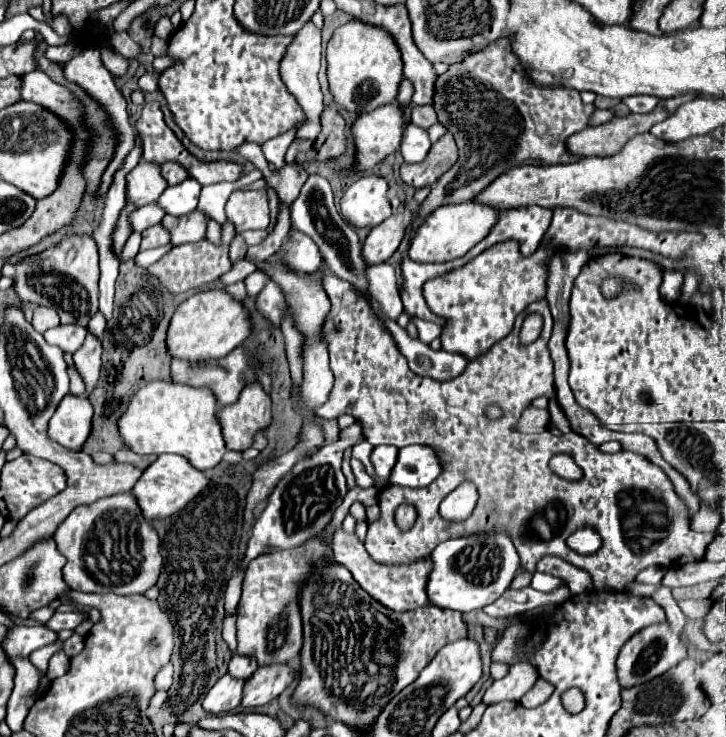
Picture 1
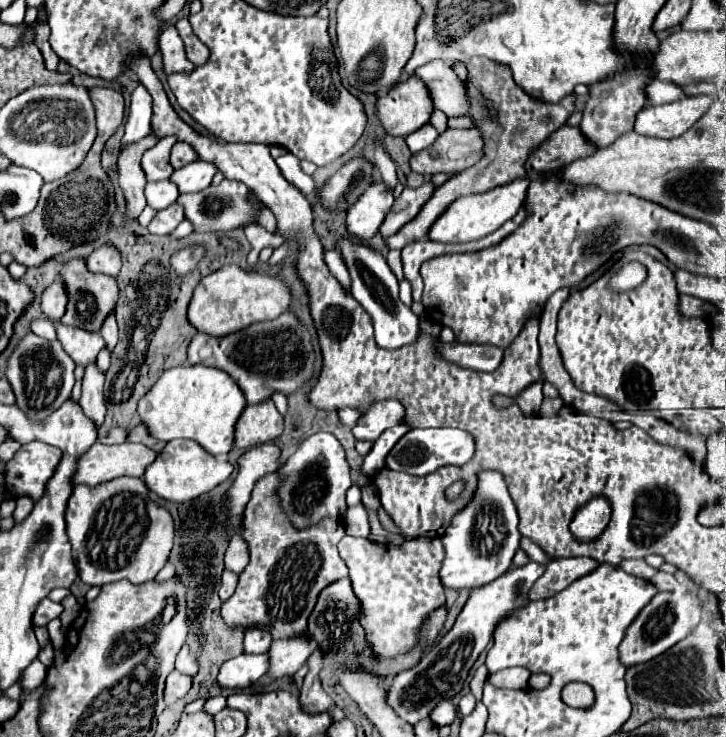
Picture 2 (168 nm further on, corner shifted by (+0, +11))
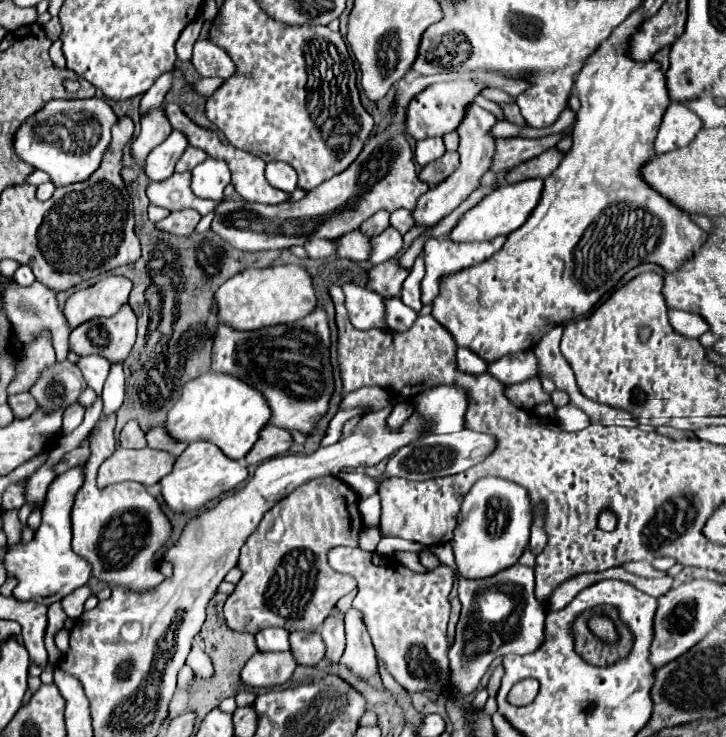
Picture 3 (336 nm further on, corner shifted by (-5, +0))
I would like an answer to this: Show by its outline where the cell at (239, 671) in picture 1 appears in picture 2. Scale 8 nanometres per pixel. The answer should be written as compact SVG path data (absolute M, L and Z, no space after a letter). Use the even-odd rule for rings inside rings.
M249 628L245 630L245 640L243 640L243 652L245 654L265 654L271 646L271 636L259 628Z

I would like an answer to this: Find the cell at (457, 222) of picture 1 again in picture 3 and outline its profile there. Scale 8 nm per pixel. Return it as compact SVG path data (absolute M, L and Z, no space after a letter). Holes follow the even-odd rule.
M528 179L528 181L520 181L516 185L506 183L506 185L498 187L496 191L486 195L476 207L472 207L468 213L464 213L460 223L452 229L450 239L456 239L456 241L484 241L484 239L494 239L498 235L510 235L534 211L534 207L540 201L542 187L544 187L542 179Z

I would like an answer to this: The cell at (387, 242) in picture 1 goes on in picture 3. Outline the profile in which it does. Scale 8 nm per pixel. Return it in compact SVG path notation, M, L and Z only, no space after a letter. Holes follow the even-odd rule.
M472 105L472 111L468 113L468 119L464 119L464 123L456 129L460 135L460 167L440 185L432 187L428 193L424 193L420 197L420 203L416 205L416 211L412 211L416 223L424 223L424 225L434 225L438 223L442 217L450 215L462 201L466 201L470 197L472 191L476 191L480 187L480 179L482 175L492 167L492 157L494 157L494 137L490 133L490 129L494 127L496 117L492 117L488 111L484 111L478 105Z

